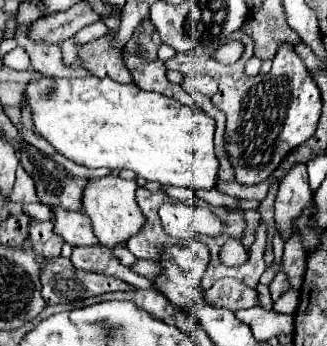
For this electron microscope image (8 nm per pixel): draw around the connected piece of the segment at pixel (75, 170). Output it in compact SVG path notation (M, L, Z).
M60 154L46 155L49 159L60 163L65 170L72 176L84 177L86 179L96 179L107 176L111 173L108 168L89 169L82 165L78 165L71 160L68 160Z

